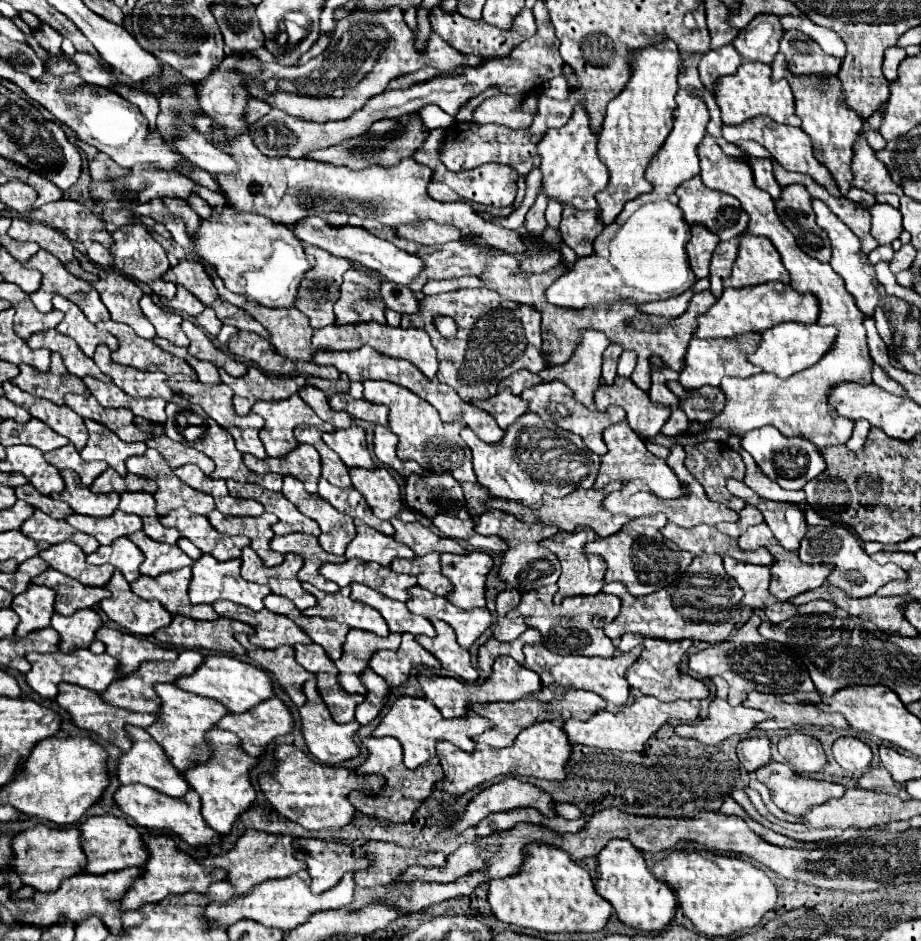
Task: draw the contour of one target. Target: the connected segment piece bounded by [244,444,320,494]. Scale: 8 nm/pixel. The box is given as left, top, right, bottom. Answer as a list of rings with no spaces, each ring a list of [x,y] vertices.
[[[298,444],[294,452],[288,452],[286,456],[280,458],[258,460],[256,456],[244,454],[244,464],[256,474],[266,474],[266,472],[276,472],[280,476],[290,474],[298,478],[310,494],[316,492],[316,484],[320,478],[320,456],[308,444]]]

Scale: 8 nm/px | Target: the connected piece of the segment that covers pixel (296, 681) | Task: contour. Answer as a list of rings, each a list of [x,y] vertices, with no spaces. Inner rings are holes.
[[[240,636],[248,658],[252,660],[252,664],[260,666],[262,670],[270,672],[278,686],[288,694],[288,698],[294,702],[294,706],[302,706],[304,694],[302,694],[302,684],[306,680],[310,680],[310,672],[304,670],[296,660],[294,660],[294,648],[292,646],[282,646],[276,650],[264,650],[258,646],[252,646],[244,636]]]

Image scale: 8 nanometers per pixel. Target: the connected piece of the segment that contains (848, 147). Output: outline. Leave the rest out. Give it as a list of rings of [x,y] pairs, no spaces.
[[[786,72],[784,78],[790,82],[794,92],[796,114],[802,120],[802,130],[812,138],[814,156],[830,170],[840,194],[844,196],[852,188],[852,144],[862,128],[862,118],[854,110],[846,108],[846,104],[842,104],[842,82],[838,76],[796,76]]]

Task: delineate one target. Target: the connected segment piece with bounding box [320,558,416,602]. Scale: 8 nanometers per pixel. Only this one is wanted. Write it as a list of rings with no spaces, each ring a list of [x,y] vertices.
[[[358,558],[344,560],[340,564],[322,564],[320,568],[322,576],[326,580],[336,582],[338,586],[348,586],[350,582],[366,584],[384,596],[392,600],[406,602],[408,600],[408,588],[416,584],[414,576],[410,574],[398,574],[390,568],[382,568],[380,564],[370,564]]]

